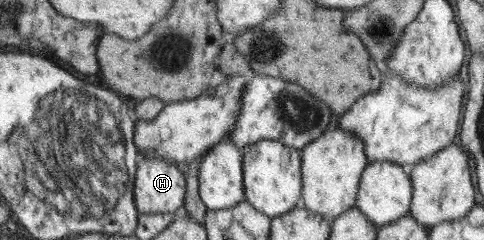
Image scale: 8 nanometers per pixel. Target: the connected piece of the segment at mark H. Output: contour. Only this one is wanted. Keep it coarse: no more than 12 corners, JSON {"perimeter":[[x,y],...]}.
{"perimeter":[[150,155],[139,164],[141,214],[183,211],[187,179],[179,165]]}

